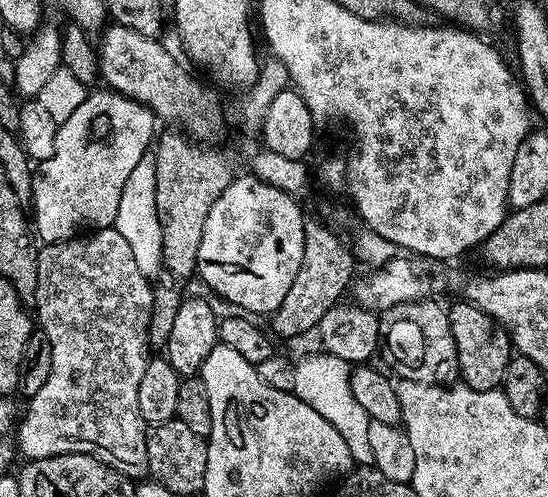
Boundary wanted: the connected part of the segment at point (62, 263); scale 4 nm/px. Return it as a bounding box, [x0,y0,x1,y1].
[17,227,154,478]

